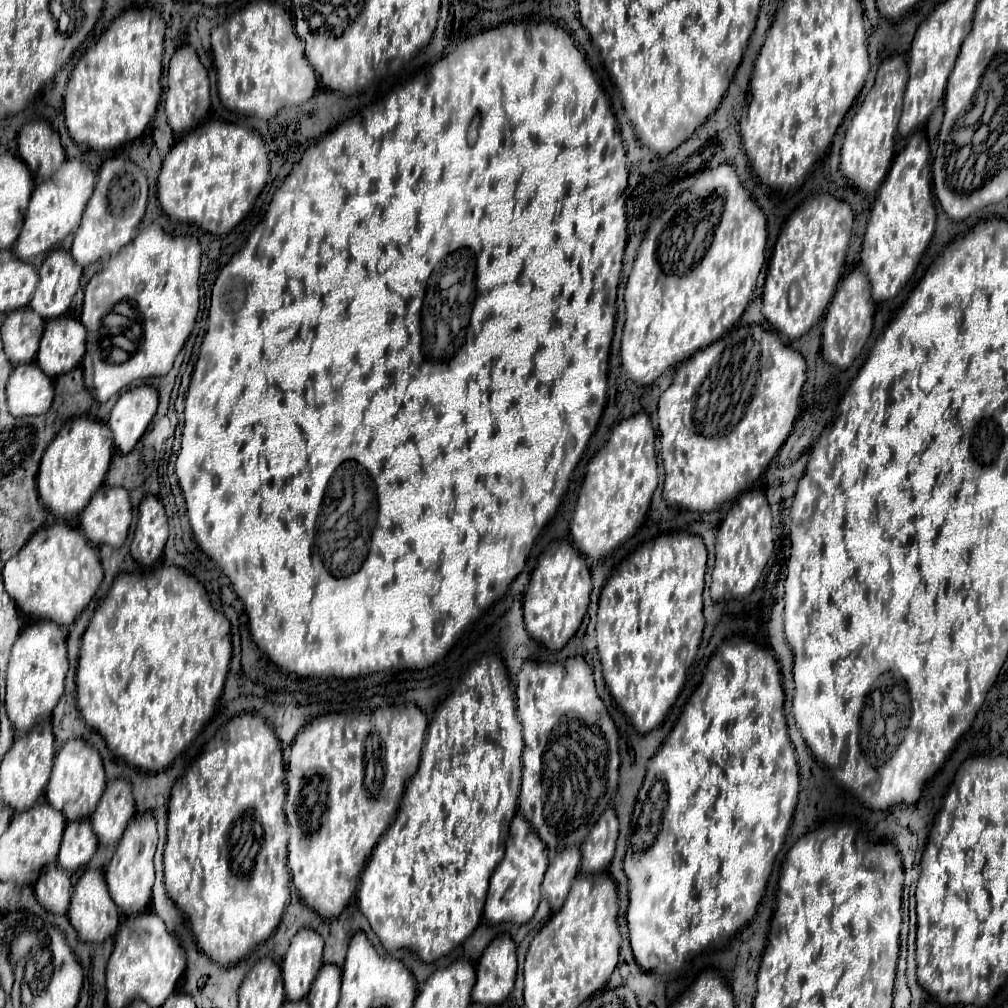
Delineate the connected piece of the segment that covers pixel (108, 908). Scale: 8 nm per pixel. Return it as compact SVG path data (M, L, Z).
M86 870L80 876L72 892L68 916L80 942L104 942L106 938L116 934L120 926L120 910L116 910L116 904L112 902L112 898L108 898L108 886L104 886L102 870Z

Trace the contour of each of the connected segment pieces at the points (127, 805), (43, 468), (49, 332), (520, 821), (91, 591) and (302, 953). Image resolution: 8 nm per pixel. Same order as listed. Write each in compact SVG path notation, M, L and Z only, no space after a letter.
M128 780L108 782L108 790L104 790L104 798L90 820L98 842L102 846L116 846L134 814L134 796Z
M76 418L68 422L50 442L40 462L38 494L44 506L50 508L50 512L56 516L80 514L88 506L90 498L104 484L104 476L110 468L112 456L114 456L114 440L106 424L90 418Z
M74 318L46 322L36 364L50 378L58 378L80 366L86 350L86 330Z
M516 814L510 826L508 842L506 842L506 854L490 878L484 918L490 924L500 924L500 922L512 922L518 926L526 924L538 908L540 884L546 872L546 866L548 866L548 856L544 850L544 842L540 842L540 838L532 834L532 826L528 826L528 822L524 822L524 818Z
M54 524L38 530L26 542L26 546L6 562L4 586L6 592L16 600L18 608L30 618L52 620L60 626L70 626L88 606L100 586L100 578L94 574L102 574L96 548L90 546L80 530Z
M300 930L280 962L284 988L290 1002L306 998L318 970L322 968L324 940L312 930Z

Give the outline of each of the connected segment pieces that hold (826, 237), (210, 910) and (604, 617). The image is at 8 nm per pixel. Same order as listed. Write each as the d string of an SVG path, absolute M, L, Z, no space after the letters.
M816 194L802 202L784 224L774 246L762 292L762 314L786 336L804 336L826 312L846 264L852 234L852 208L830 194Z
M240 714L240 718L232 718L224 728L216 732L216 736L206 744L200 758L188 768L188 772L174 784L170 796L170 814L168 814L168 842L164 848L164 882L170 900L178 906L178 910L188 918L194 940L198 948L218 962L220 966L234 966L244 960L248 954L256 950L256 946L268 940L280 924L286 902L290 898L290 868L288 868L288 822L284 816L286 802L286 782L284 782L284 760L282 748L274 734L274 730L254 714Z
M668 534L654 540L652 546L642 546L628 556L624 564L608 578L598 606L596 642L602 662L604 682L616 704L624 710L638 734L652 732L676 702L688 666L694 662L702 630L702 590L706 574L706 546L700 536Z

